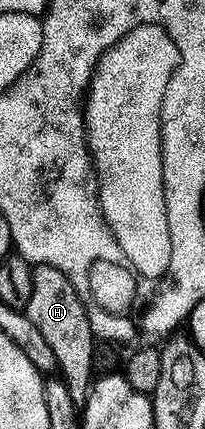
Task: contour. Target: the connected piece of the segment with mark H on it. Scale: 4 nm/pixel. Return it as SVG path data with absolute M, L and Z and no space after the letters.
M36 264L32 267L31 273L33 294L29 294L26 316L37 326L46 344L53 350L58 375L69 390L69 394L77 402L86 401L87 393L91 391L93 383L91 367L95 364L95 344L97 345L91 319L87 317L87 311L77 290L73 290L69 278L65 278L61 270L48 264Z

